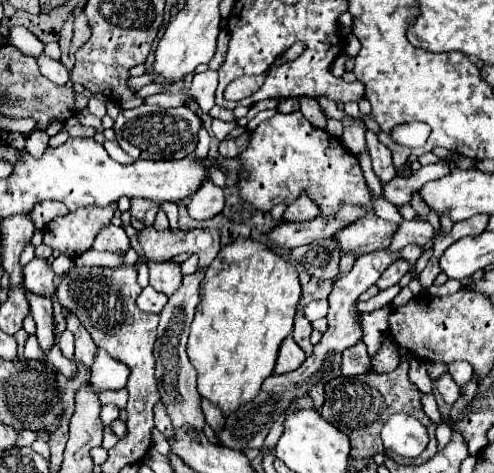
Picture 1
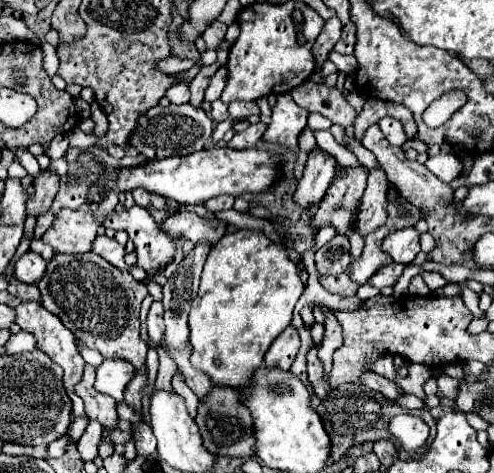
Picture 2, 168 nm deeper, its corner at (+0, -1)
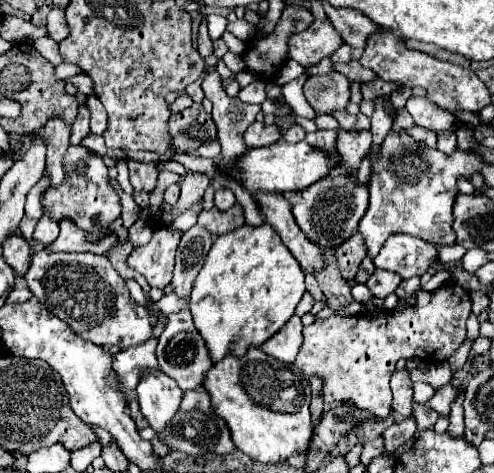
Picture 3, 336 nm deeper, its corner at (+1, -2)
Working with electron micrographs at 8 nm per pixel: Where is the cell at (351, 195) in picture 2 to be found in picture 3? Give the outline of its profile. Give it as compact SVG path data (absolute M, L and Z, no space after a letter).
M340 130L338 134L338 154L340 154L340 170L354 170L354 174L358 172L364 156L368 154L372 144L372 134L370 132L344 132Z

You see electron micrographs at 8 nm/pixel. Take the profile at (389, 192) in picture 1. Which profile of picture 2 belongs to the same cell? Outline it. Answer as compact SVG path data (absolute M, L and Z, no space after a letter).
M439 153L439 155L433 155L433 157L427 159L425 167L431 173L435 173L441 181L445 181L445 183L451 183L453 179L457 179L465 171L461 159L455 153Z

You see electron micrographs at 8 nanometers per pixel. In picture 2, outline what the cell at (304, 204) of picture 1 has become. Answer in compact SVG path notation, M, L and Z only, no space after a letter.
M315 147L309 151L309 159L305 165L305 171L299 179L295 203L301 207L311 207L323 199L323 193L329 189L333 177L335 177L335 157Z

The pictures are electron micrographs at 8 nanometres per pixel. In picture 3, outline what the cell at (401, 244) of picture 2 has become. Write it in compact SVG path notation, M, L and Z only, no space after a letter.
M410 234L390 236L374 258L376 268L398 272L402 278L422 276L430 268L430 260L436 258L436 248Z

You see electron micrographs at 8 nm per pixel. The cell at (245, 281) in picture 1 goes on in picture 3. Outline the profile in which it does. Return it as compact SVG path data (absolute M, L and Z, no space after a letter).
M244 224L216 238L188 304L210 360L216 362L226 354L244 356L250 346L262 346L294 316L302 294L304 270L294 262L290 250L282 246L278 232L268 224Z

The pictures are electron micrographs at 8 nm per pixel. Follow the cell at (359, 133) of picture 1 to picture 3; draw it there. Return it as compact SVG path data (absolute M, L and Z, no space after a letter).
M340 72L328 76L310 76L304 84L304 94L316 114L332 114L348 106L350 82Z

